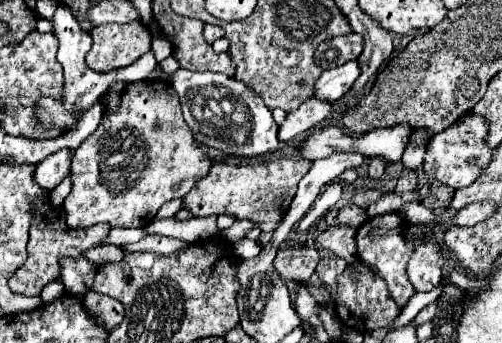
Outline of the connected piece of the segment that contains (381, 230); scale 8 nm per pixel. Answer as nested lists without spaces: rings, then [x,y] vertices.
[[[388,212],[382,216],[368,218],[356,232],[356,244],[358,244],[358,260],[364,262],[378,278],[384,278],[388,284],[388,292],[392,300],[398,304],[398,308],[404,308],[408,300],[414,296],[414,286],[408,280],[406,264],[418,244],[424,242],[424,236],[418,236],[414,240],[406,240],[406,226],[410,226],[400,212]]]

